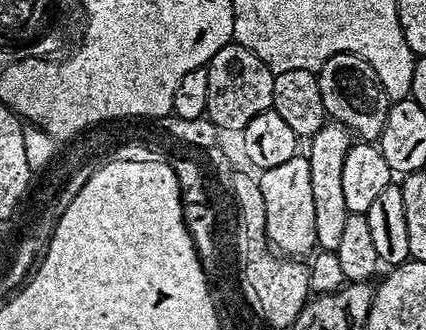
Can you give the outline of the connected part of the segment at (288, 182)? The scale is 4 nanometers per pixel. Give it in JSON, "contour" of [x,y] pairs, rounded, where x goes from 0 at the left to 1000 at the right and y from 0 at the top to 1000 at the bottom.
{"contour":[[[721,470],[681,476],[662,503],[634,503],[608,524],[615,612],[624,624],[624,709],[631,742],[676,782],[714,782],[742,752],[737,709],[737,576],[728,567]]]}

